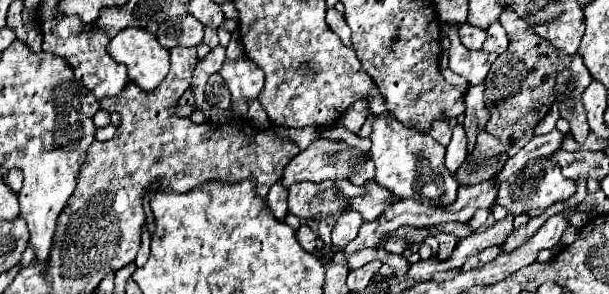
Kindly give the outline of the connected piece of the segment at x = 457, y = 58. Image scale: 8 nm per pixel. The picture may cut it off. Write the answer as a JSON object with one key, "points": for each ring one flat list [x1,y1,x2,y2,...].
{"points":[[447,22,444,23,444,36,452,40,448,52,450,52,450,70,464,76,468,80,468,84,480,84,492,62,498,58,496,54,488,54,488,52,482,52,482,50,466,50,462,44,460,44,458,36,458,27,450,26]]}

